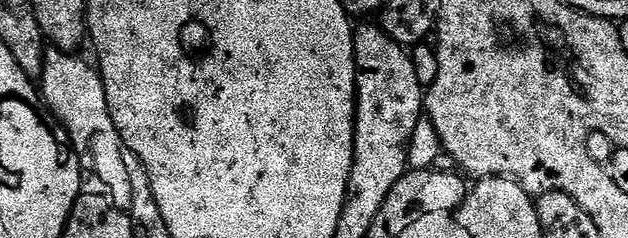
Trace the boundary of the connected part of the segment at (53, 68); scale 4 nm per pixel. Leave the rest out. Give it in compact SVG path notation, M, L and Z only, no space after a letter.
M48 50L44 54L44 72L38 81L39 91L42 93L42 99L49 108L52 109L52 115L63 124L64 129L68 131L69 140L76 142L82 136L82 130L89 127L90 122L108 122L110 121L110 110L106 102L106 90L104 84L100 81L100 73L95 67L92 68L84 60L79 60L79 55L71 52L61 52L59 50Z

